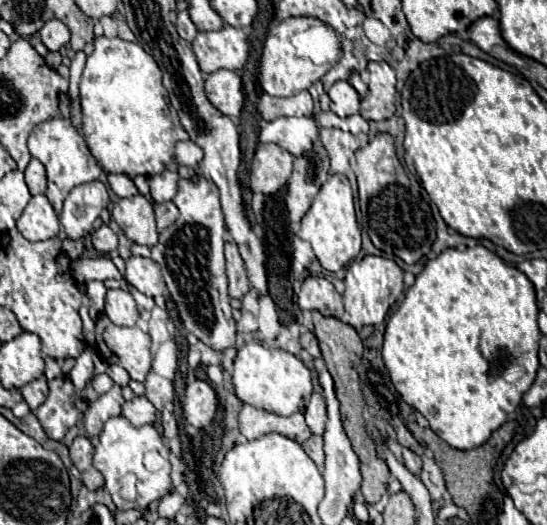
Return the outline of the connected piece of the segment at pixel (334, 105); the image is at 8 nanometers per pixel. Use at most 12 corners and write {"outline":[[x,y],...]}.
{"outline":[[337,81],[329,89],[331,111],[341,119],[359,111],[359,93]]}

